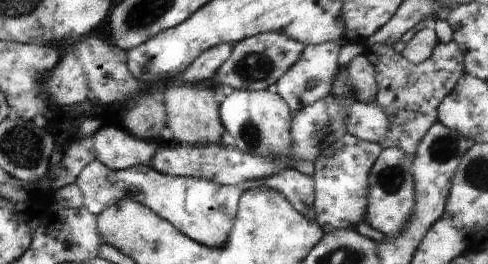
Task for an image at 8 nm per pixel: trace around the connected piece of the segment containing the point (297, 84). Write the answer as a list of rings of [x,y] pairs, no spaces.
[[[333,42],[317,46],[305,45],[299,60],[289,70],[286,70],[285,74],[273,85],[272,88],[287,102],[294,115],[297,115],[302,108],[317,103],[319,98],[325,98],[329,94],[329,88],[333,88],[331,80],[339,70],[339,62],[337,62],[337,54],[341,54],[339,48],[342,46],[333,44]]]

